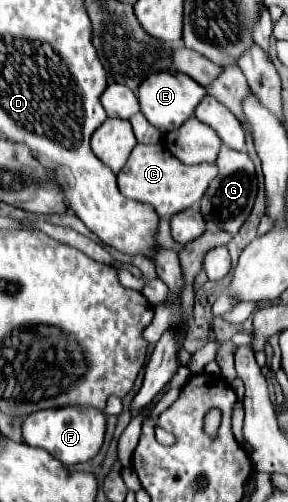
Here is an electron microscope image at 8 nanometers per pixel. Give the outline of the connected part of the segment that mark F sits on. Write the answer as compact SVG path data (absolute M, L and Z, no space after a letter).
M65 405L61 409L43 409L41 413L33 413L23 423L23 439L31 447L45 449L63 465L85 463L93 459L105 439L105 423L107 417L103 411L81 405Z

